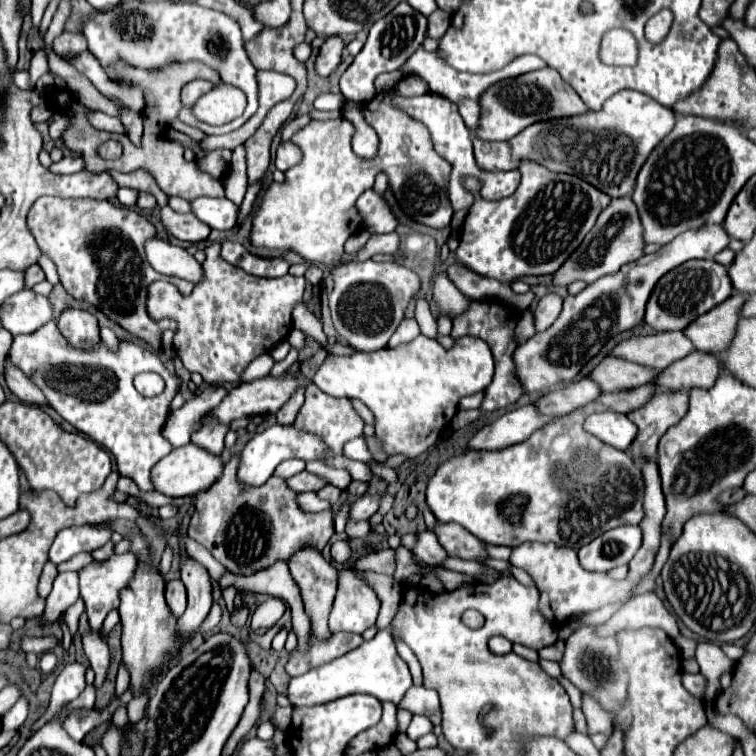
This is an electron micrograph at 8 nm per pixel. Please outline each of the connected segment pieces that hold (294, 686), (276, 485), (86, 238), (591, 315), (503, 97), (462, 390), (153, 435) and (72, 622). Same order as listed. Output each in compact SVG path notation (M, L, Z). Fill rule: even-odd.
M391 626L379 630L373 640L363 642L359 648L347 652L341 658L335 658L319 668L311 668L309 672L291 678L287 688L287 698L291 704L301 706L319 706L327 704L335 698L343 698L347 694L371 694L381 702L399 704L405 692L411 688L413 680L405 660L397 654L395 642L391 636Z
M231 458L223 476L207 492L197 494L189 538L205 546L231 574L243 576L265 570L279 560L287 560L305 546L321 552L335 532L331 512L303 512L297 504L297 492L275 476L271 476L263 486L245 488L237 480L237 464L239 460Z
M43 196L29 210L27 222L39 248L55 262L61 284L75 300L97 306L107 318L143 338L155 350L161 346L161 330L169 328L175 332L175 320L151 320L147 314L147 288L155 280L167 280L181 292L189 294L195 284L175 276L163 276L149 266L143 252L145 240L155 236L155 228L149 224L149 220L133 210L119 208L109 200Z
M705 226L691 232L683 232L655 254L647 254L631 264L625 264L613 276L603 276L595 280L577 296L567 296L563 300L563 310L557 320L545 332L539 332L527 342L519 344L513 354L513 374L519 380L523 392L539 392L555 384L571 382L613 336L631 330L643 322L645 304L661 276L691 258L709 260L717 252L725 250L727 244L729 236L727 232L723 232L721 226Z
M541 68L493 84L481 96L479 106L481 106L481 118L477 136L483 140L511 140L513 136L517 136L521 130L525 130L535 122L569 118L589 112L579 94L567 82L563 82L559 72L553 68Z
M417 336L415 340L401 344L397 348L383 348L379 352L355 352L349 356L329 354L321 368L315 372L315 384L335 398L357 398L375 414L375 436L383 442L383 448L389 456L405 454L415 458L423 454L429 446L437 442L443 430L451 424L451 418L457 414L457 402L463 396L481 392L491 384L493 378L493 356L485 340L475 336L463 336L455 340L451 350L445 350L437 340L427 336Z
M49 322L29 336L15 336L9 356L23 374L39 386L47 404L63 420L115 456L121 476L135 480L141 492L155 492L151 468L173 450L161 432L171 414L171 400L183 382L165 366L157 352L131 340L119 340L117 350L107 348L101 340L91 352L81 352L67 344L55 322ZM139 372L157 372L165 380L163 394L155 398L141 396L133 388L133 376Z
M81 597L79 600L75 602L72 606L70 606L63 615L63 619L67 624L72 637L75 636L78 630L79 618L81 614L85 611L85 605Z

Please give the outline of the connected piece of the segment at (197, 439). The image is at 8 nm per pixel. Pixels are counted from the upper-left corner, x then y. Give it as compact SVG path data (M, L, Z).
M207 420L207 422L203 422L203 426L199 430L193 432L191 442L195 442L197 446L201 446L209 452L221 454L223 452L223 440L225 440L227 432L229 432L229 424L223 424L219 420Z

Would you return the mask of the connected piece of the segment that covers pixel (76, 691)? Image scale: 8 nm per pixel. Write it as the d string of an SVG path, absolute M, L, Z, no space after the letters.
M79 662L67 664L61 674L57 676L55 684L53 684L53 692L51 692L51 702L47 712L43 714L32 726L31 733L34 734L46 722L51 720L65 704L69 704L71 700L75 700L85 688L85 666Z

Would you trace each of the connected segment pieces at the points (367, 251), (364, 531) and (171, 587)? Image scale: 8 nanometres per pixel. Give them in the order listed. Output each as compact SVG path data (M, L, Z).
M395 232L391 234L383 234L383 236L371 236L369 242L355 254L349 254L345 252L343 254L343 264L345 262L361 262L361 260L367 260L367 258L373 258L375 254L393 254L399 246L399 236Z
M363 520L363 522L349 522L345 532L349 538L365 538L369 534L371 526L369 526L369 520Z
M181 580L167 582L165 598L167 598L167 606L171 608L173 616L181 616L185 612L185 608L187 608L187 592L185 592L185 584Z

